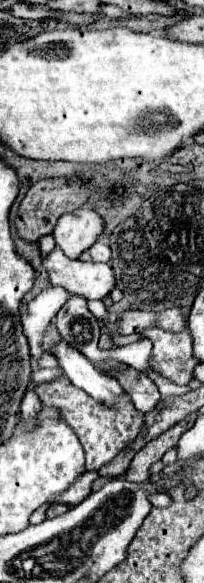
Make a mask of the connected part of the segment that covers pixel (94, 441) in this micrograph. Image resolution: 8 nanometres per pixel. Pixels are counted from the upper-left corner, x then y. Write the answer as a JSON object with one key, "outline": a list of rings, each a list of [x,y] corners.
{"outline":[[[60,375],[50,383],[38,383],[32,387],[34,391],[38,391],[42,405],[54,407],[58,415],[62,415],[66,425],[72,427],[72,431],[78,435],[78,441],[82,443],[86,453],[86,471],[98,471],[124,447],[128,447],[142,429],[144,413],[140,413],[132,405],[132,399],[128,395],[126,399],[122,399],[122,403],[118,403],[118,407],[102,407],[102,403],[94,403],[94,399],[90,399],[84,391],[78,391],[78,387],[74,387],[70,379],[66,379],[66,375]]]}

